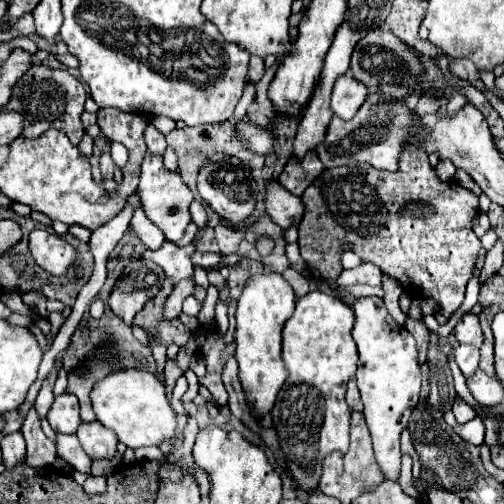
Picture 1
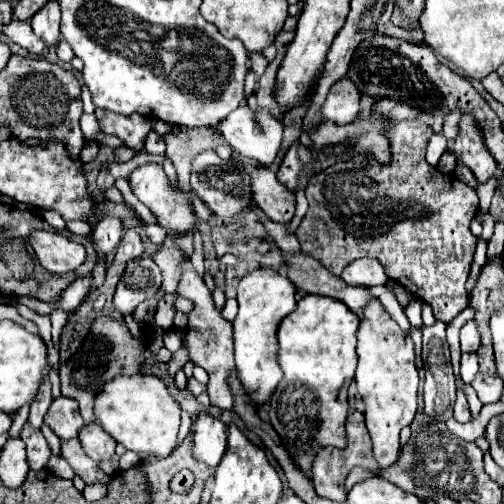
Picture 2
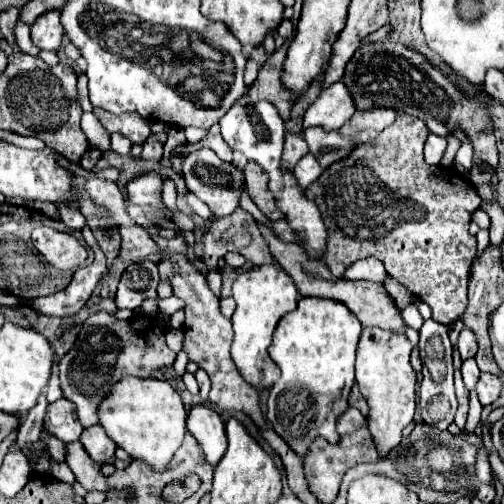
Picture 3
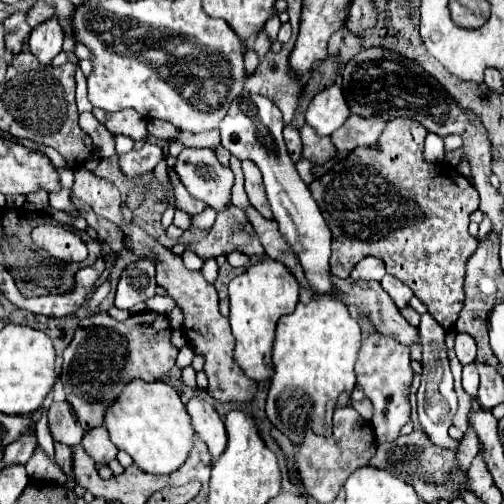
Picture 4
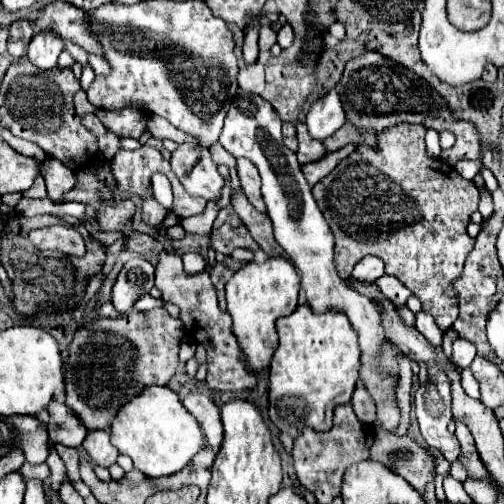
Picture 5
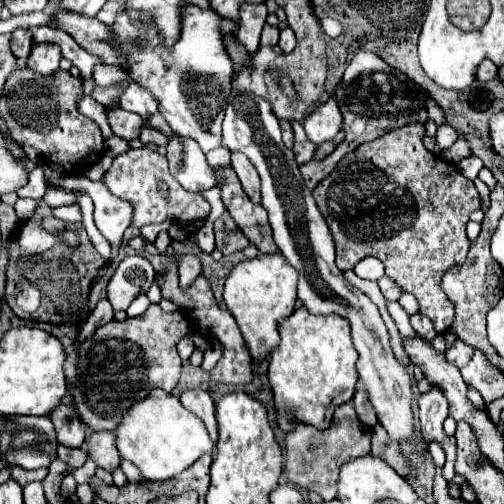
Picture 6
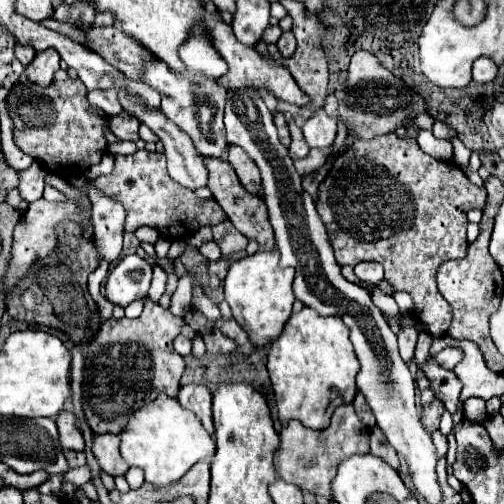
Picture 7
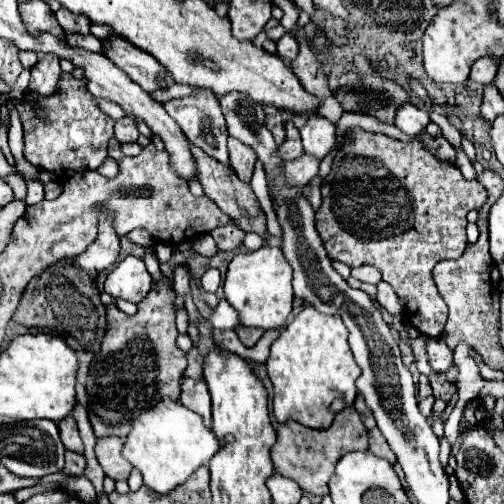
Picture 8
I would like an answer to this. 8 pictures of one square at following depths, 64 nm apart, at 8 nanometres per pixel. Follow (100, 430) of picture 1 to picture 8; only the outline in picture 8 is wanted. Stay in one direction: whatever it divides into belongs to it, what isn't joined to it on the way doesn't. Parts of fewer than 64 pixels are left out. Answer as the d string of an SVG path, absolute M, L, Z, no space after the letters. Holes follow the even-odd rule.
M98 438L96 442L96 458L106 476L112 480L128 480L132 472L132 464L122 456L122 438Z

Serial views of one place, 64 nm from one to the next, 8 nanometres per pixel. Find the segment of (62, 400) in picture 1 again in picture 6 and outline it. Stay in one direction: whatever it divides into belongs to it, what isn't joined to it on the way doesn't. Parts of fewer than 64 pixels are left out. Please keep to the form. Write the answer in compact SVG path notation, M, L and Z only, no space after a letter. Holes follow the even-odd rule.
M60 404L52 414L50 414L54 426L56 426L56 436L62 446L68 448L80 448L86 438L86 424L80 420L78 412L72 406Z

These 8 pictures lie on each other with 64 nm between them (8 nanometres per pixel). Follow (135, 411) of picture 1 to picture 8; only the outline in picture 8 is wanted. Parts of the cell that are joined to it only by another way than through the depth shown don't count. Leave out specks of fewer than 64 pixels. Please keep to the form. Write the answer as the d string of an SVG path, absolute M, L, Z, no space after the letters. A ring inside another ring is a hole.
M162 400L156 408L138 416L132 432L124 440L122 456L142 472L144 484L150 490L168 494L172 488L184 484L200 466L206 466L218 450L220 440L210 428L204 426L200 414L184 408L180 402Z

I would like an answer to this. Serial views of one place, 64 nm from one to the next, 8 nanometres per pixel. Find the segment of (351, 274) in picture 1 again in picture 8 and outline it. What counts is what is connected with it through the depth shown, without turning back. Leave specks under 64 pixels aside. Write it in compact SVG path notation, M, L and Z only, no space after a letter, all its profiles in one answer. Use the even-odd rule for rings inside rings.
M360 266L360 268L354 268L352 270L352 276L358 278L360 282L368 282L368 284L378 284L382 280L380 272L372 266Z

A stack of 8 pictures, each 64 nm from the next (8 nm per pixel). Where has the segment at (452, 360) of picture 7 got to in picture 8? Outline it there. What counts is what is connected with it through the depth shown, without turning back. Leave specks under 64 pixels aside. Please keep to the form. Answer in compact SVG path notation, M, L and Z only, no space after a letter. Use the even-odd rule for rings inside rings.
M428 338L426 354L432 370L446 372L452 366L452 350L444 344L444 338Z

